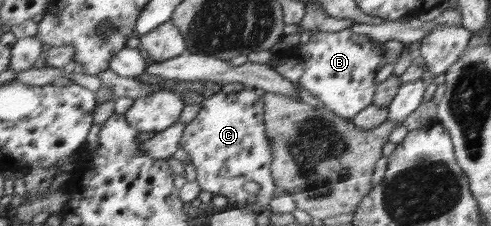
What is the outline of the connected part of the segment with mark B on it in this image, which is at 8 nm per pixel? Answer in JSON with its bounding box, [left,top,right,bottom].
[270,28,382,120]

